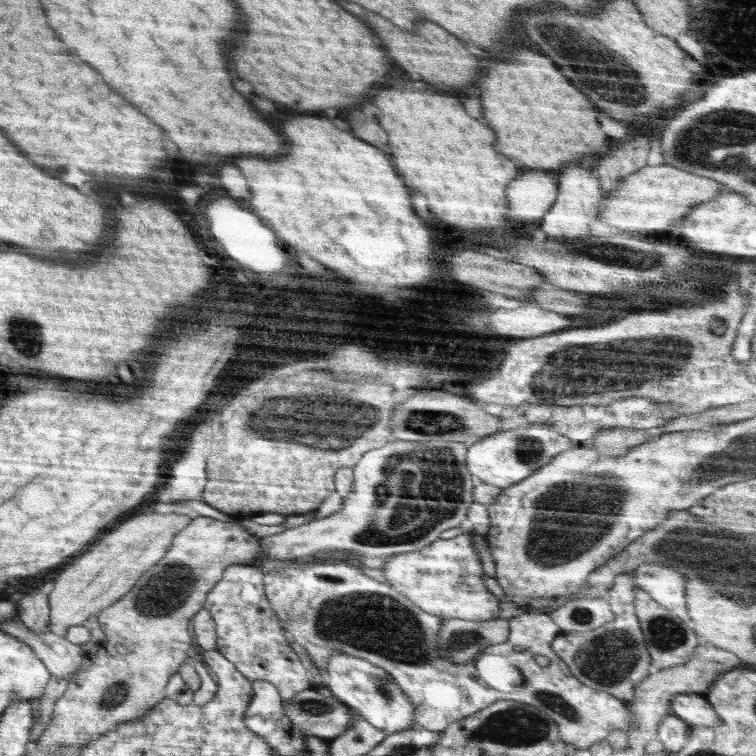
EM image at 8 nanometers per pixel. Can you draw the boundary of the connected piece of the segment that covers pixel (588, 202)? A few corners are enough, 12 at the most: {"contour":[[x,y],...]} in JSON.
{"contour":[[568,164],[540,221],[559,241],[592,236],[599,175]]}

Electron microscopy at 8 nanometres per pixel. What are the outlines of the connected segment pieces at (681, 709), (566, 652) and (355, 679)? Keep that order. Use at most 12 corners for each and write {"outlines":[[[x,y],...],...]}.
{"outlines":[[[674,695],[669,710],[690,726],[723,724],[703,695]],[[615,576],[614,620],[551,642],[582,684],[631,702],[653,670],[634,577]],[[335,654],[324,686],[387,736],[416,723],[383,668]]]}

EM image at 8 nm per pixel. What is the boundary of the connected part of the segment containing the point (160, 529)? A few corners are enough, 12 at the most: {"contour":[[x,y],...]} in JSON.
{"contour":[[138,514],[60,571],[48,632],[65,638],[165,556],[186,514]]}

